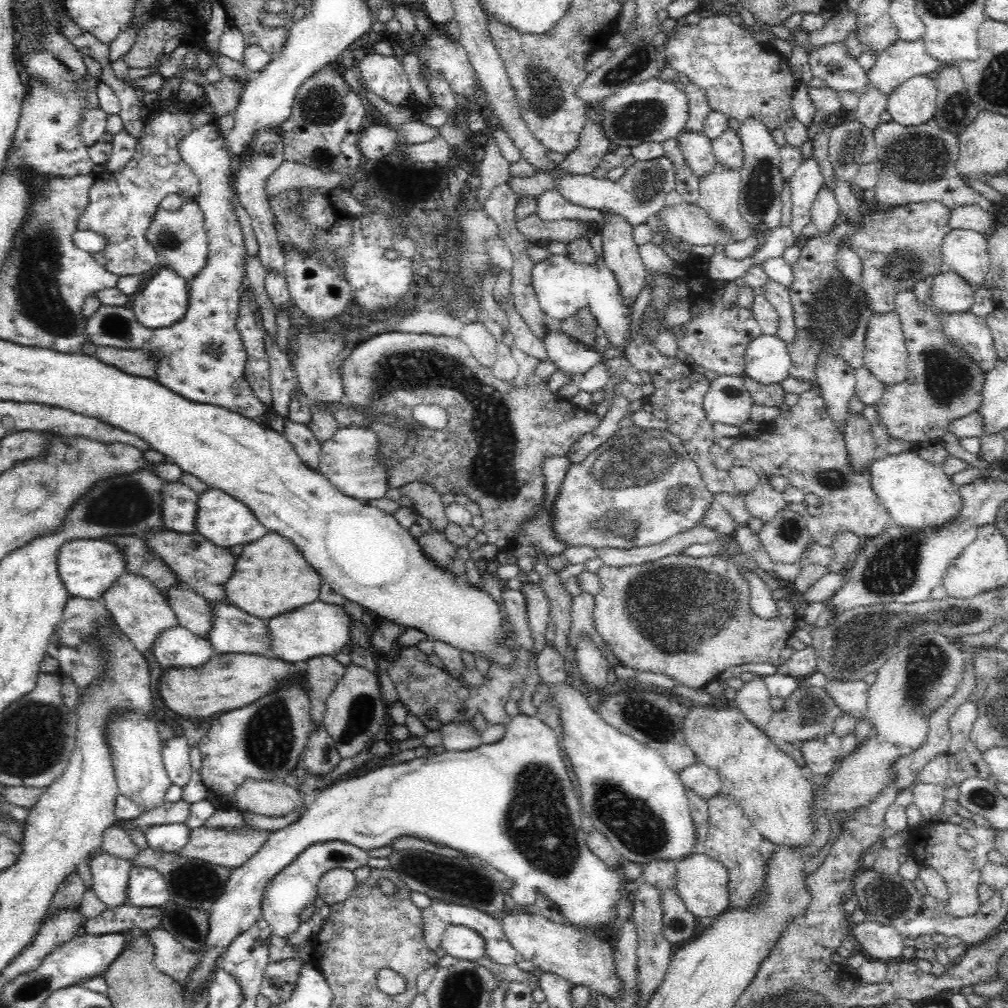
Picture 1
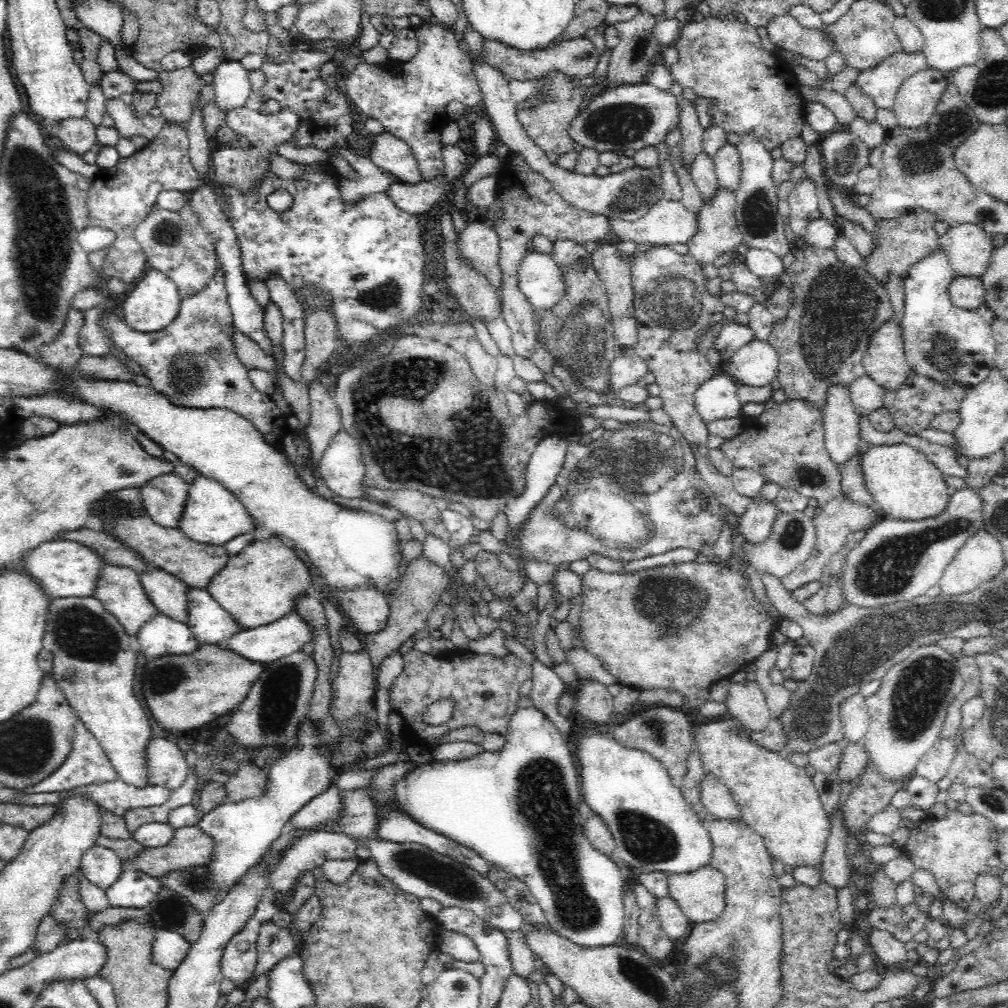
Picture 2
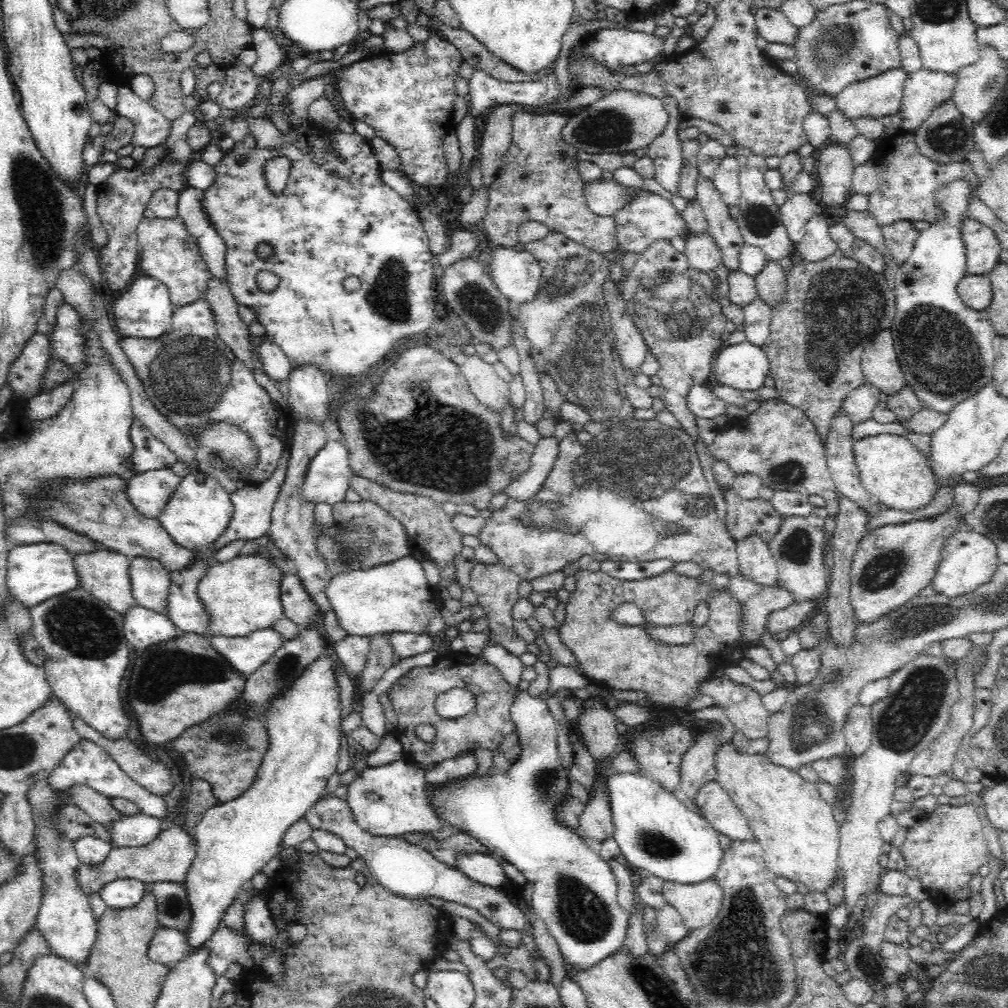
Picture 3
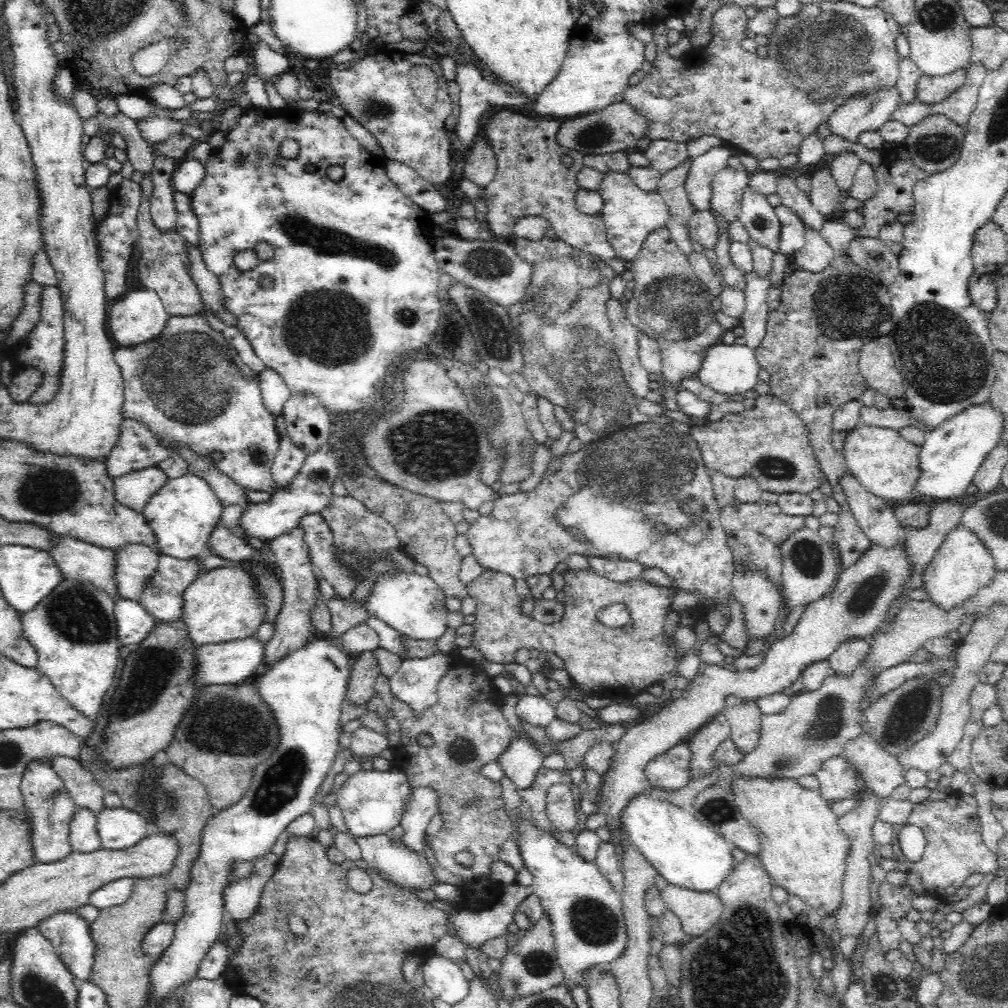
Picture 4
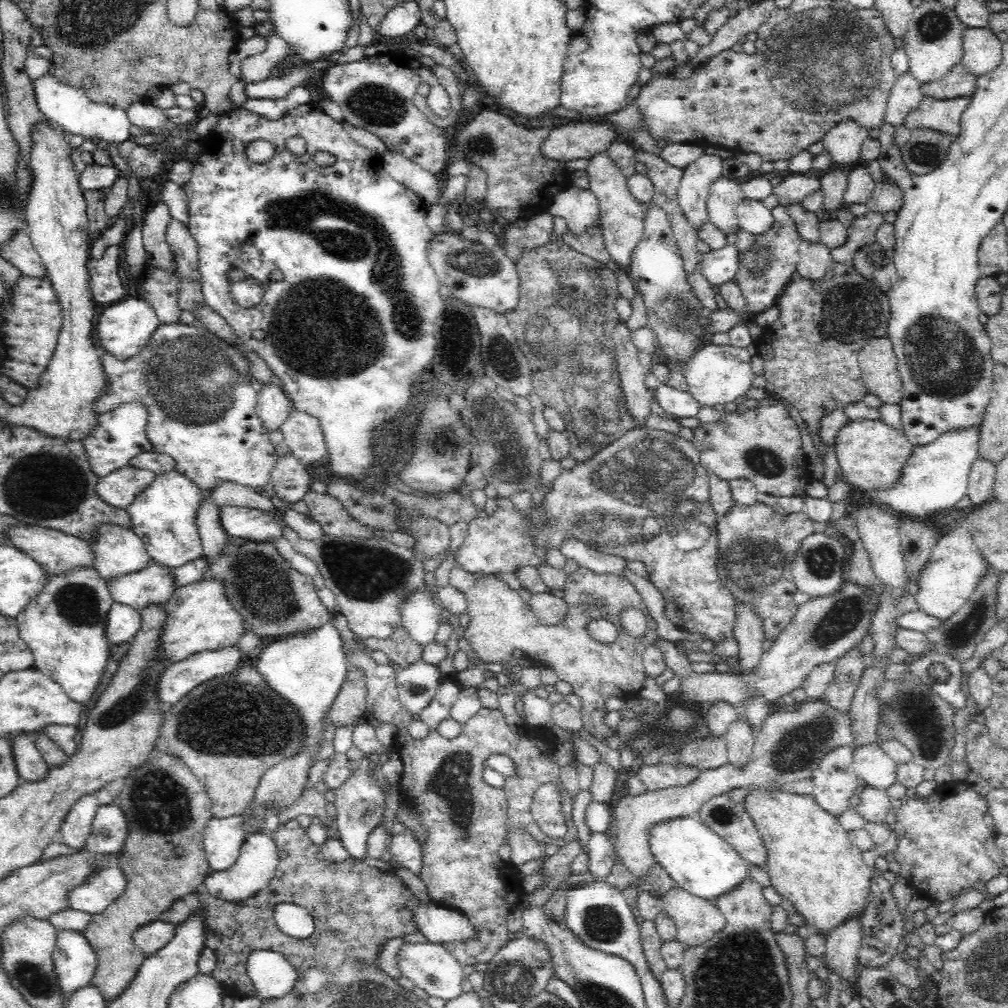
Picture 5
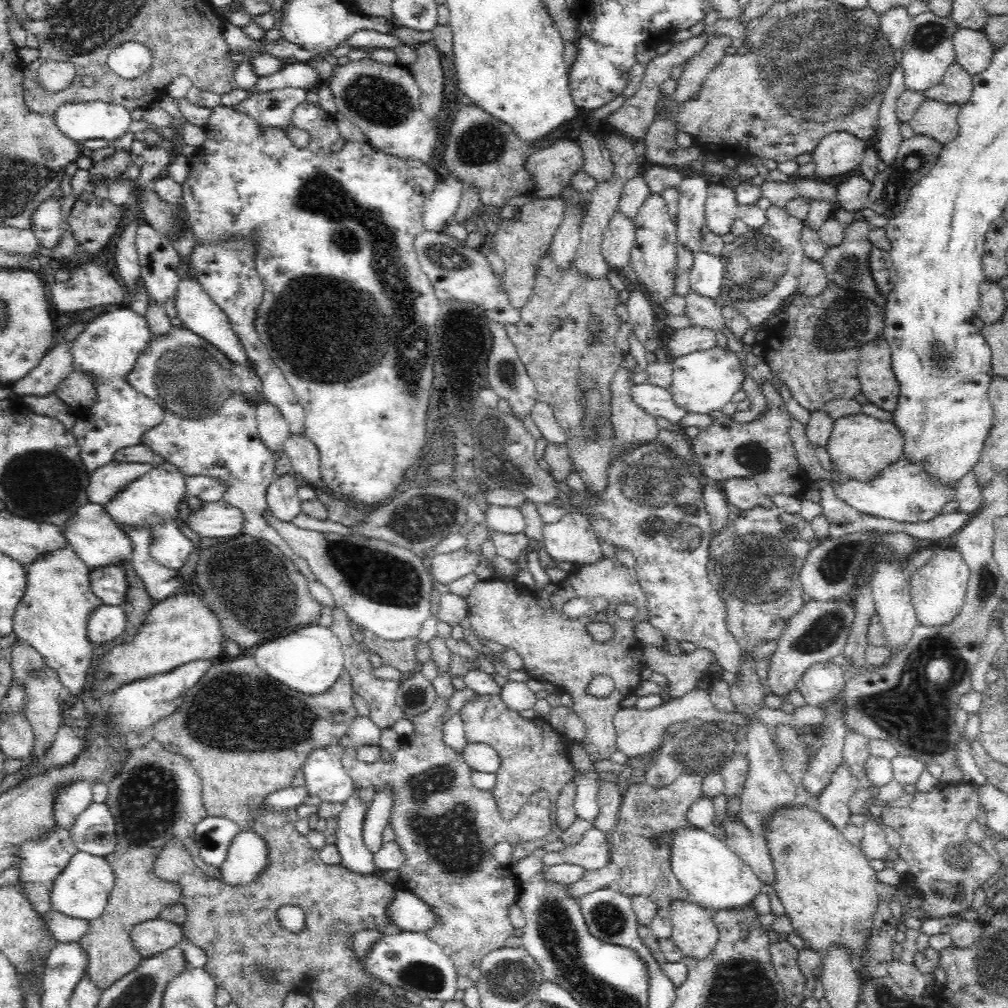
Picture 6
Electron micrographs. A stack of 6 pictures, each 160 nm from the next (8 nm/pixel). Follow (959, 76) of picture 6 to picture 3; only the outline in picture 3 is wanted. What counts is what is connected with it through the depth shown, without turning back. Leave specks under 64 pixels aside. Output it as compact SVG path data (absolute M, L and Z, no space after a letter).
M924 68L908 77L898 112L902 119L901 127L905 131L914 131L936 107L951 100L956 82L956 73L930 72Z

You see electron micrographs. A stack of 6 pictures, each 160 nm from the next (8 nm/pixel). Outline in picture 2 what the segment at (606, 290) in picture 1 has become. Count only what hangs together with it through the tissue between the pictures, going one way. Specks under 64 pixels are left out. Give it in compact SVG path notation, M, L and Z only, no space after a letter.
M528 250L515 268L517 290L534 309L550 308L563 293L557 264L546 253Z

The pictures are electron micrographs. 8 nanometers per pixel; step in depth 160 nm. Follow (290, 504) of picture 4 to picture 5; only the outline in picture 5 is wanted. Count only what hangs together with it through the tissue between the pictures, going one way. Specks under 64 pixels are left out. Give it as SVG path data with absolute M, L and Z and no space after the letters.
M219 505L219 523L228 537L245 538L254 542L269 542L270 537L280 538L281 532L273 518L265 512L236 505Z

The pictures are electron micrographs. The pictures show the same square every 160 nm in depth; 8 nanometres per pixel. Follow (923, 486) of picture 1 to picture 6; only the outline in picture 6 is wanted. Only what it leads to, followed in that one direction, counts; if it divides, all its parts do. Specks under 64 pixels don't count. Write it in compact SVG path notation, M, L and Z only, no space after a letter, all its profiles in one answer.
M860 412L834 419L833 430L827 444L834 468L849 479L872 480L882 468L894 464L904 452L904 438L893 422L879 420Z

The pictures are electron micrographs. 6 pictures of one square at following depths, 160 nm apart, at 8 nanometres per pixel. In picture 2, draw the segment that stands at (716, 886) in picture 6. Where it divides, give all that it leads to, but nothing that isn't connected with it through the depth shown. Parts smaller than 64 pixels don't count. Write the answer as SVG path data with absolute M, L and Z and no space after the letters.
M576 723L575 729L574 746L581 766L580 794L592 812L606 821L620 858L642 873L662 871L668 875L692 874L708 866L714 854L714 845L707 824L700 821L699 816L686 804L681 790L673 784L664 767L646 752L624 748L610 734L602 735L594 727L582 728Z

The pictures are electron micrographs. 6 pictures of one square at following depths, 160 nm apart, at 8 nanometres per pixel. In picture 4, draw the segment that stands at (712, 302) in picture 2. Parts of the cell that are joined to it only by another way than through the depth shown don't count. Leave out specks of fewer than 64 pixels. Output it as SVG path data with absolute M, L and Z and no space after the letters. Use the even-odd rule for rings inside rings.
M662 225L652 231L641 244L634 260L627 263L633 272L634 288L632 297L625 305L626 316L642 334L650 335L659 344L662 368L660 378L663 385L668 384L680 389L679 382L683 378L694 376L700 368L706 349L710 345L721 342L724 328L717 322L716 308L712 307L709 291L703 287L703 282L694 274L688 259L682 254L677 244L671 239L671 232L667 225ZM734 499L728 506L721 508L720 520L725 530L728 547L732 551L733 570L747 570L763 576L768 582L779 590L782 598L779 600L778 619L785 621L786 614L789 614L790 605L784 597L784 581L782 581L782 560L781 547L806 526L805 516L787 515L777 503L768 503L760 500L759 503L748 504Z

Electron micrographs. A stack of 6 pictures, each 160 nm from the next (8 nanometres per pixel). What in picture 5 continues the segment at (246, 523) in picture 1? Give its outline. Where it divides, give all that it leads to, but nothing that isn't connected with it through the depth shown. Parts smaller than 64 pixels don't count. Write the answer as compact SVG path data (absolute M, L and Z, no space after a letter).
M175 470L156 474L156 478L135 499L123 508L129 516L129 528L144 543L152 563L172 570L183 568L187 562L201 559L203 547L194 520L196 507L207 498L196 484Z

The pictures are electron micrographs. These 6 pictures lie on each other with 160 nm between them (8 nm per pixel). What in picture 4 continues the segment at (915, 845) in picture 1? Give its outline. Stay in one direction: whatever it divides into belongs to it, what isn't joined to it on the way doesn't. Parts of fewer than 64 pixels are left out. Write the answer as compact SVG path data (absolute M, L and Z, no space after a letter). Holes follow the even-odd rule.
M960 794L947 796L944 800L923 801L911 806L910 814L904 824L893 824L894 838L892 846L894 858L902 860L908 870L916 872L925 894L928 896L949 897L955 894L964 882L972 874L989 874L997 868L998 854L992 852L985 844L981 835L980 821L978 816L977 800L972 794ZM904 824L913 824L922 829L926 837L924 854L920 860L909 861L901 851L898 831Z

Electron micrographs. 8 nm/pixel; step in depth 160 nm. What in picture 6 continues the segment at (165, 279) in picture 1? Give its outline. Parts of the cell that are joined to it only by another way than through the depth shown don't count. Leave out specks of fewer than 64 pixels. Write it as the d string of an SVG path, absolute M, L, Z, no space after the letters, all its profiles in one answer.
M124 304L116 310L98 315L88 322L85 329L76 336L69 346L68 354L69 360L71 360L69 366L73 370L72 373L85 376L93 384L93 391L96 393L96 402L90 405L90 408L81 409L71 429L74 439L76 439L76 445L80 449L80 460L88 474L110 464L114 454L120 448L141 444L142 436L148 430L154 429L163 420L164 411L160 405L156 405L154 401L138 392L128 383L128 374L132 372L139 354L145 350L152 337L145 317Z

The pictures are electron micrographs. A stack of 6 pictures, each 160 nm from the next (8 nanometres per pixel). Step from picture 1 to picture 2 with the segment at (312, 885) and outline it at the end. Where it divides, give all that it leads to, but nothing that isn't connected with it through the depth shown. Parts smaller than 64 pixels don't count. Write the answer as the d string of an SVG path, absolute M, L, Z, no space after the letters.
M310 831L309 833L302 834L286 852L282 862L276 866L276 870L268 876L268 882L271 888L277 893L279 898L279 911L282 910L282 900L284 896L288 896L288 892L294 888L296 877L303 873L306 869L314 870L314 868L322 867L326 859L340 859L346 860L356 857L357 843L346 833L338 831Z

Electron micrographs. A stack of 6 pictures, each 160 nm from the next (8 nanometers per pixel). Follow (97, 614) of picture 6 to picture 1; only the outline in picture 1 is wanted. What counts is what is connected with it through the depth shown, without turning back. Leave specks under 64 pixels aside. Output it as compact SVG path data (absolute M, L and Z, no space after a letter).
M180 625L159 632L149 650L152 650L154 658L164 668L201 665L214 654L207 639Z

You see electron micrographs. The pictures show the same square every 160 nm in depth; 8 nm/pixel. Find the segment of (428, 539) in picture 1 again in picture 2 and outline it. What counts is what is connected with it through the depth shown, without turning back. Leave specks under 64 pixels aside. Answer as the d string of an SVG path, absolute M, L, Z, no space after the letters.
M422 556L416 562L412 562L408 566L406 574L390 588L392 608L390 608L390 618L388 618L386 628L378 634L370 634L368 637L361 638L362 644L371 658L374 680L378 679L378 674L380 674L378 668L384 662L384 658L388 658L392 652L396 652L410 636L414 636L416 632L426 626L426 620L428 620L430 612L434 610L434 605L440 602L440 596L447 588L449 580L449 575L443 567Z

